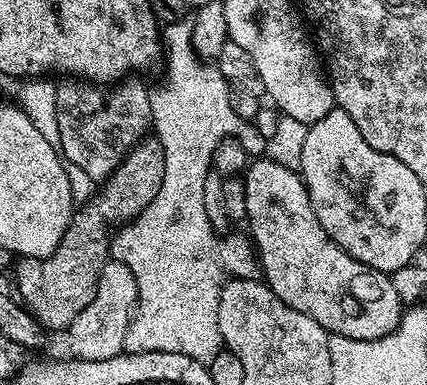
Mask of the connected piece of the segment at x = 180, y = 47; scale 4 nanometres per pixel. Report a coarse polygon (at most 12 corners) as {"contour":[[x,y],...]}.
{"contour":[[164,25],[149,93],[167,166],[116,229],[135,274],[126,353],[208,365],[227,273],[203,206],[215,146],[266,155],[231,86]]}

